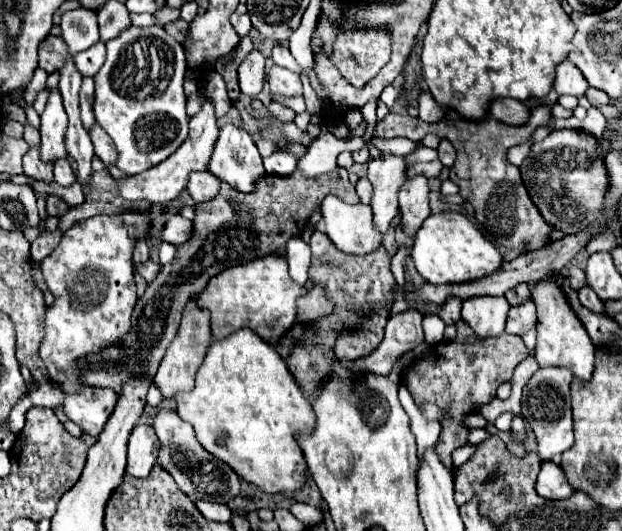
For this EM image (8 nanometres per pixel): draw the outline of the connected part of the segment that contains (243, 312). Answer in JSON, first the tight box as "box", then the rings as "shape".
{"box":[197,255,299,345],"shape":[[[267,255],[225,269],[223,273],[211,277],[205,291],[197,295],[199,309],[207,309],[211,313],[213,339],[223,339],[237,329],[249,327],[269,345],[275,345],[275,341],[279,341],[279,337],[295,323],[297,299],[299,299],[299,285],[291,281],[287,271],[287,261],[277,255]]]}

